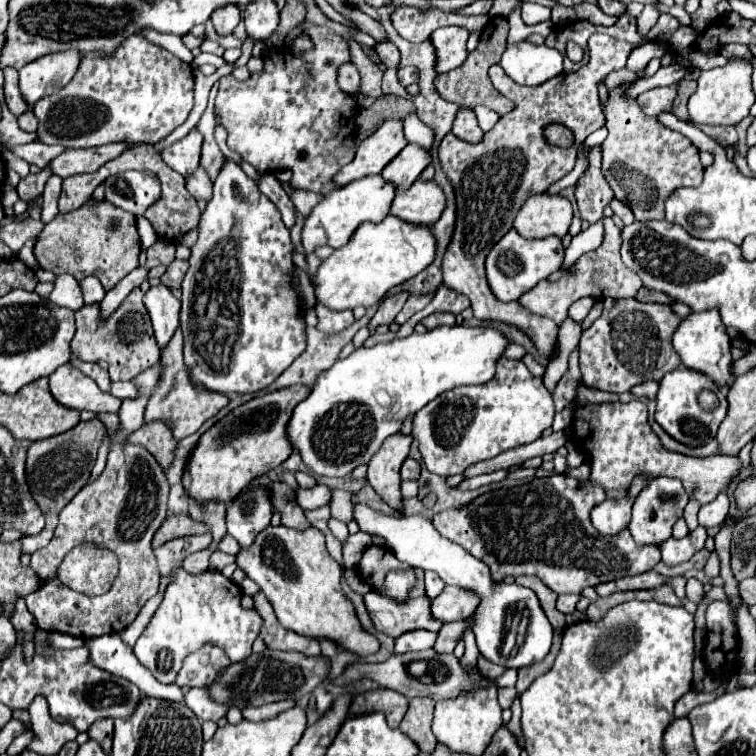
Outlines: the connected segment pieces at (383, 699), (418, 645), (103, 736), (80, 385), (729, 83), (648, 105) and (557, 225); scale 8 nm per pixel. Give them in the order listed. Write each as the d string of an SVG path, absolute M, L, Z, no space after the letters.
M371 690L371 692L361 692L355 696L349 716L361 716L361 714L371 714L371 712L383 712L387 716L387 724L391 728L399 728L399 722L403 720L407 712L409 700L403 698L399 692L391 690Z
M415 630L415 632L405 632L395 640L395 654L405 654L413 650L429 650L435 646L437 632L427 632L427 630Z
M111 718L97 720L95 724L91 724L87 734L89 734L89 738L93 738L101 744L105 754L111 754L111 742L113 742L113 720Z
M71 364L57 368L49 376L49 388L51 388L53 398L65 408L89 410L97 414L119 412L121 408L119 398L107 392L101 392L89 376L85 376L77 368L71 368Z
M731 58L725 66L705 70L699 76L697 92L689 98L689 114L693 124L737 124L747 114L755 102L755 94L751 90L751 62L743 58Z
M671 84L667 88L647 90L637 96L637 102L647 116L659 116L661 112L671 112L675 92L677 92L677 84Z
M535 194L523 204L519 214L515 216L513 228L523 238L563 238L569 232L571 216L573 210L567 198Z

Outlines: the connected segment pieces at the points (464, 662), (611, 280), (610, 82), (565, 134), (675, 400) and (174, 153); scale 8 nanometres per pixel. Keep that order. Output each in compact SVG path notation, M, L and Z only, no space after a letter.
M471 629L465 631L463 639L465 642L465 653L459 659L459 662L463 668L470 668L476 663L479 649L476 644L475 635Z
M603 218L605 222L605 238L603 238L603 244L593 250L593 252L587 252L583 254L571 268L569 274L565 274L561 280L557 282L539 282L533 290L529 290L527 294L521 296L521 304L539 314L539 316L547 316L551 318L555 324L563 324L563 320L567 318L567 310L573 302L577 302L579 298L593 298L593 300L603 300L603 298L633 298L637 296L639 288L643 288L643 282L639 280L639 276L635 276L635 272L631 272L623 260L621 260L621 254L619 254L619 248L621 248L621 230L613 224L611 218Z
M621 68L621 70L615 70L615 72L611 72L609 76L607 76L607 80L605 80L605 86L607 86L607 90L613 90L615 88L615 84L619 86L623 80L627 80L629 78L629 70L627 68Z
M551 124L545 128L545 138L551 142L551 144L563 144L563 146L569 146L573 142L573 136L567 128L559 126L559 124Z
M677 368L673 372L667 372L661 380L661 388L657 392L657 410L655 410L655 420L657 424L671 436L675 438L677 442L681 444L687 444L687 446L705 446L709 444L715 434L717 434L717 428L719 424L723 422L725 414L727 414L727 400L725 396L719 392L719 408L715 410L703 410L697 402L697 396L699 392L703 390L709 390L709 392L719 392L719 388L715 388L715 384L701 372L691 372L687 368Z
M193 128L183 140L177 140L175 144L167 146L161 150L163 162L179 172L181 176L189 176L197 166L199 166L199 156L201 156L201 142L203 136L197 128Z

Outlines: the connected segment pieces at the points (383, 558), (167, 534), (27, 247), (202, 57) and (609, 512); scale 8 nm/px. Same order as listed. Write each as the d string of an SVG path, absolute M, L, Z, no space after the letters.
M369 546L363 552L359 566L357 566L361 578L373 590L383 584L383 578L389 570L397 570L397 568L407 568L407 566L403 566L403 562L399 562L395 556L391 556L387 548L381 548L381 546Z
M167 516L167 520L155 532L153 548L159 548L161 544L165 544L173 538L181 538L181 536L189 536L189 534L205 534L205 532L209 532L209 528L205 524L191 520L189 516Z
M34 237L31 240L29 240L23 246L23 248L20 250L20 252L18 254L18 258L22 262L27 264L27 266L29 266L29 268L34 268L37 265L37 260L33 253L33 248L34 248L34 243L35 243L35 240L33 240L33 239L36 239L36 238Z
M201 52L197 58L195 58L195 62L193 62L193 68L197 68L197 66L201 66L201 64L213 64L213 66L223 66L225 64L225 60L223 58L219 58L219 56L215 56L215 54L207 54L207 52Z
M613 498L597 504L591 510L591 522L601 534L619 534L629 526L631 506L635 498Z

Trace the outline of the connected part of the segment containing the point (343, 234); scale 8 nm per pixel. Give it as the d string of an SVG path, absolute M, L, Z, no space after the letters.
M381 174L359 178L355 182L349 182L343 188L329 192L321 200L321 204L309 214L309 218L305 218L305 226L303 226L305 250L311 254L317 246L323 246L323 244L327 244L331 248L341 248L343 244L347 244L351 240L351 236L359 228L359 224L381 222L389 214L393 198L395 198L395 186L387 180L383 180Z

